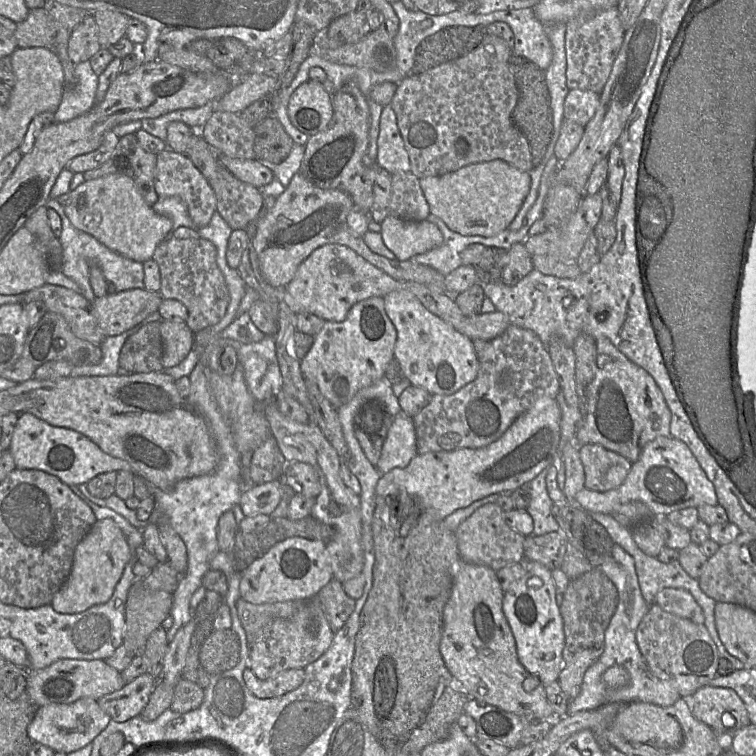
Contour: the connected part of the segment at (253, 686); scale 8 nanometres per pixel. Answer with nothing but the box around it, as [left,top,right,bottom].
[243,667,305,699]

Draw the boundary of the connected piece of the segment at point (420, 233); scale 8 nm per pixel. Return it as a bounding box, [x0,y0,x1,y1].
[380,214,443,260]

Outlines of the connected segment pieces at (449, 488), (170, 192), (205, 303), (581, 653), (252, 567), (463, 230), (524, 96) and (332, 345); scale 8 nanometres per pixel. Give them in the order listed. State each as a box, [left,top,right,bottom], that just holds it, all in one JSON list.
[[376,397,562,520],[154,149,217,227],[152,233,229,332],[558,568,618,700],[239,537,331,604],[419,159,531,237],[510,54,560,167],[300,297,397,409]]

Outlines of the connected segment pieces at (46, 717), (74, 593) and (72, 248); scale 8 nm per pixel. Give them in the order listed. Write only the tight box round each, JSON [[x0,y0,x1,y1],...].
[[27,698,112,754],[50,519,130,614],[45,167,145,303]]

